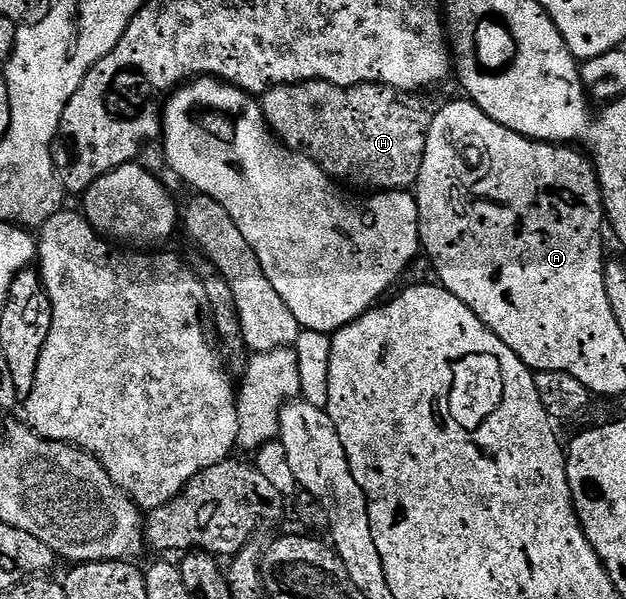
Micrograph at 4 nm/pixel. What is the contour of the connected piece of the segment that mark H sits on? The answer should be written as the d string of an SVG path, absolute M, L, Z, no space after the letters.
M302 81L292 85L278 85L270 89L268 93L262 94L261 108L267 128L283 142L286 148L292 149L294 153L306 155L313 163L317 163L323 168L328 177L336 182L342 183L344 186L356 185L359 189L371 189L367 191L374 191L375 193L397 193L410 190L414 186L415 180L421 175L421 163L425 159L425 143L429 135L432 114L429 112L429 109L427 113L426 107L418 101L419 99L418 96L410 93L401 93L388 85L348 85L344 87L342 85L334 85L328 81Z

